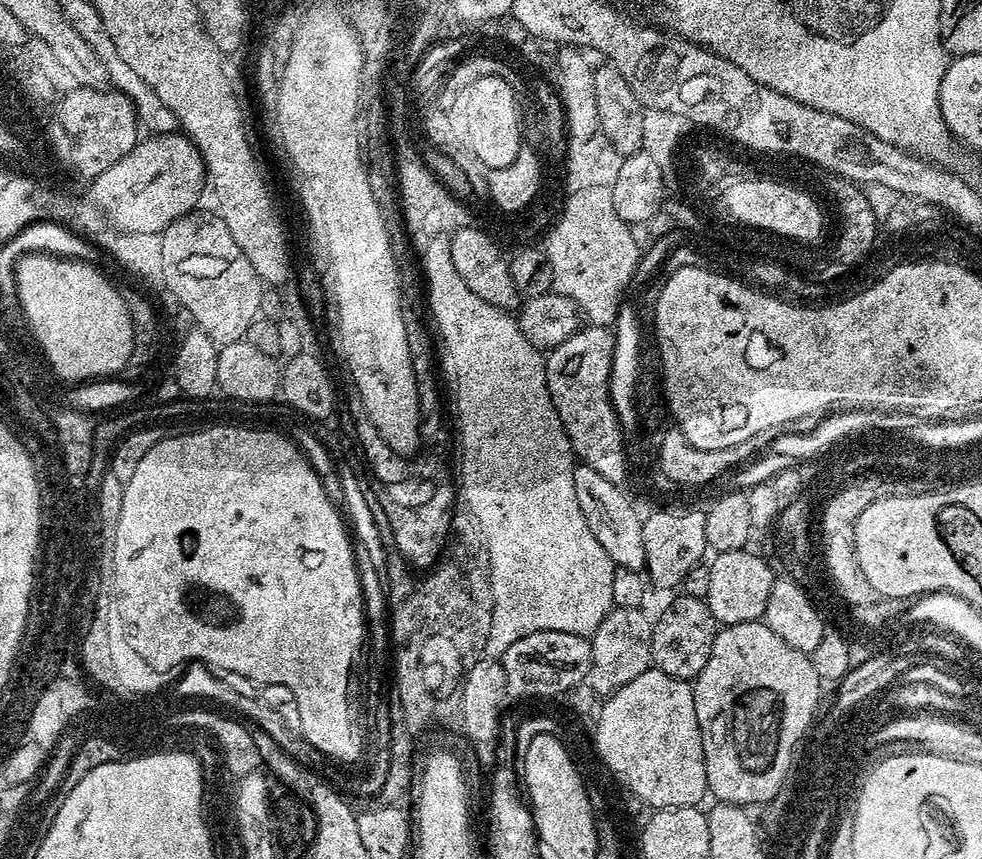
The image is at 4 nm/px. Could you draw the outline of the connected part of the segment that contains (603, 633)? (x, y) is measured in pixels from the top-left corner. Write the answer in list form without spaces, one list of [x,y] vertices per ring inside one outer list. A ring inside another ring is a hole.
[[[613,607],[608,617],[597,626],[590,639],[592,642],[592,672],[587,683],[599,697],[607,698],[627,682],[645,672],[652,664],[652,626],[643,607]]]

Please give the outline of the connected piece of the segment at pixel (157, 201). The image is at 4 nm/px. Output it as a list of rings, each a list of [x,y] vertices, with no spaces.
[[[152,134],[148,137],[149,140],[141,139],[134,146],[134,150],[130,150],[130,154],[126,154],[128,160],[124,161],[124,164],[128,164],[128,168],[136,168],[136,192],[120,192],[120,188],[104,188],[104,180],[93,179],[91,183],[87,185],[86,190],[92,193],[92,204],[96,204],[96,208],[100,208],[100,212],[104,212],[104,220],[108,220],[108,204],[112,204],[112,208],[120,208],[120,224],[124,224],[125,230],[162,230],[163,228],[170,227],[175,220],[187,216],[188,213],[197,211],[198,205],[196,204],[200,200],[200,195],[204,192],[204,184],[206,188],[206,169],[204,166],[204,157],[200,155],[195,144],[188,139],[187,135],[179,134],[180,136],[162,136],[163,134]]]

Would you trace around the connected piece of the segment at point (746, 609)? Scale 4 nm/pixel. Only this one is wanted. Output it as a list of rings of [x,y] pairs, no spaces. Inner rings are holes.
[[[752,550],[738,552],[717,552],[707,565],[710,572],[710,590],[707,597],[710,610],[717,625],[745,624],[751,620],[759,621],[764,615],[770,598],[774,573],[772,568]]]

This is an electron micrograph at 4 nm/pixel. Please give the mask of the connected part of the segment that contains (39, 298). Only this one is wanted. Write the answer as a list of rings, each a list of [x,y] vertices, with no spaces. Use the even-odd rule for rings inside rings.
[[[27,254],[16,261],[16,294],[27,304],[36,332],[44,340],[55,365],[72,369],[72,336],[80,336],[80,376],[102,377],[108,369],[118,368],[129,352],[129,326],[124,307],[100,276],[93,275],[87,262],[51,254]]]

